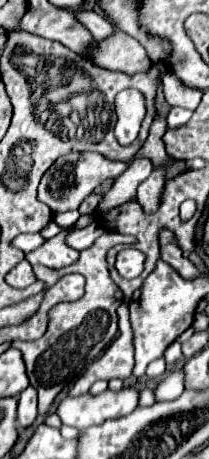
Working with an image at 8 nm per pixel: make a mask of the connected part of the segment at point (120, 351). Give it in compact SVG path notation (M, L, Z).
M127 302L119 306L119 336L111 342L103 356L88 364L81 376L72 380L69 396L87 394L95 380L125 380L133 370L133 330L129 322Z

